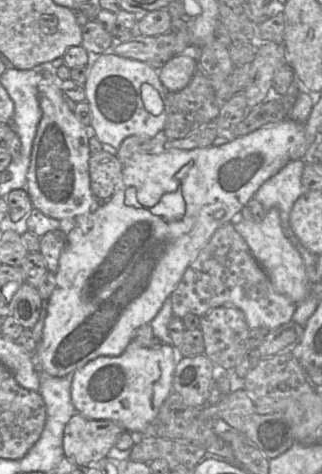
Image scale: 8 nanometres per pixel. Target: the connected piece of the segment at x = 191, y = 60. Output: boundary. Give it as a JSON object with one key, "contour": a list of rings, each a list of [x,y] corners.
{"contour":[[[182,52],[168,60],[159,70],[160,81],[168,92],[185,88],[198,70],[197,60],[191,52]]]}

